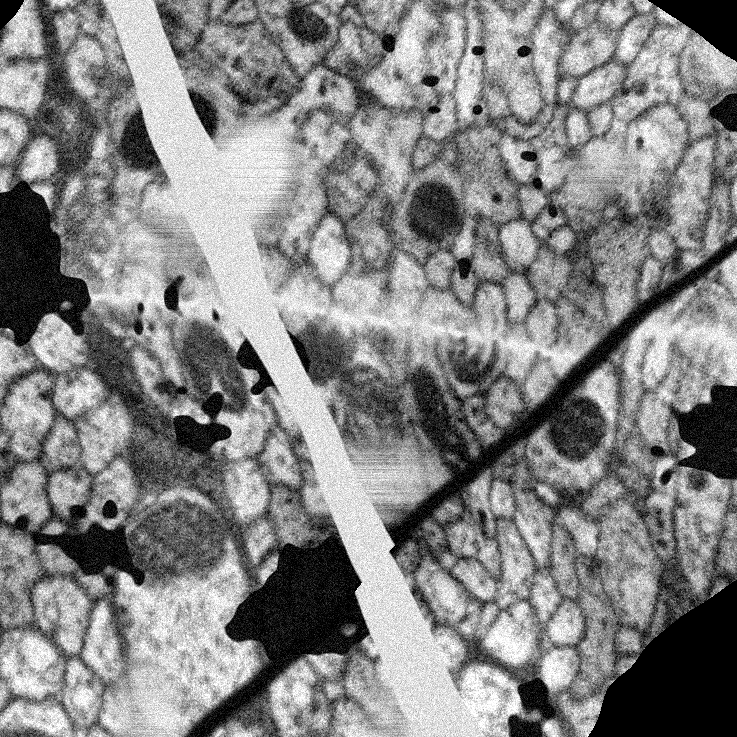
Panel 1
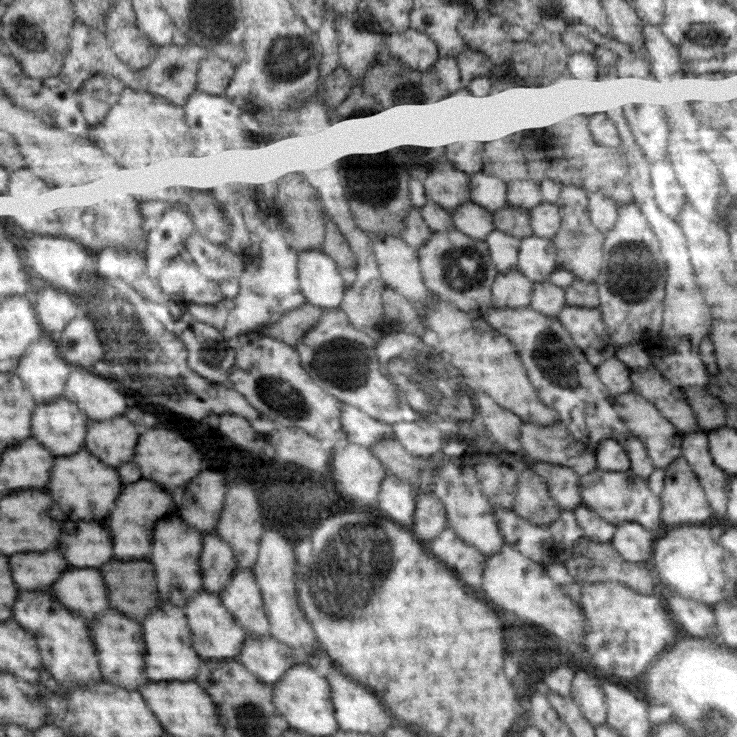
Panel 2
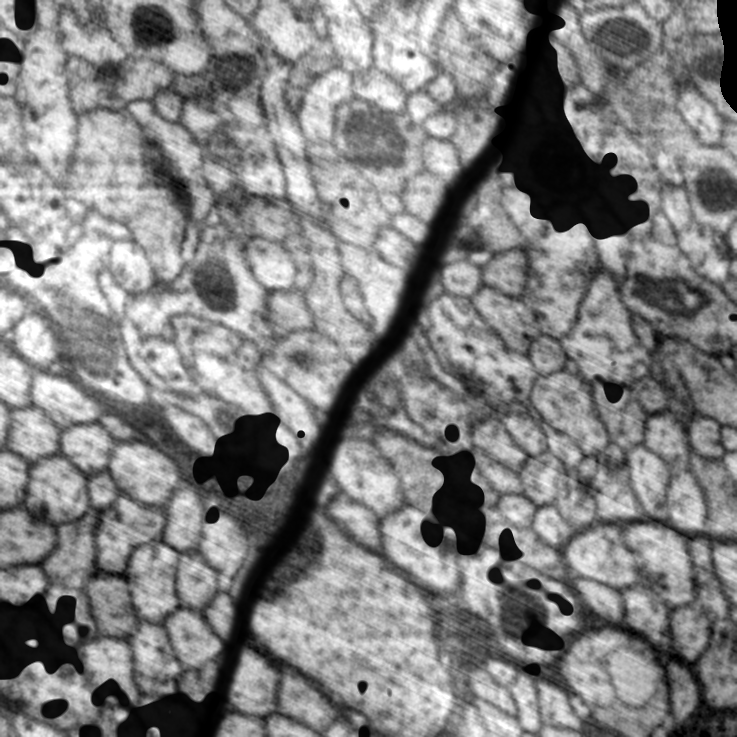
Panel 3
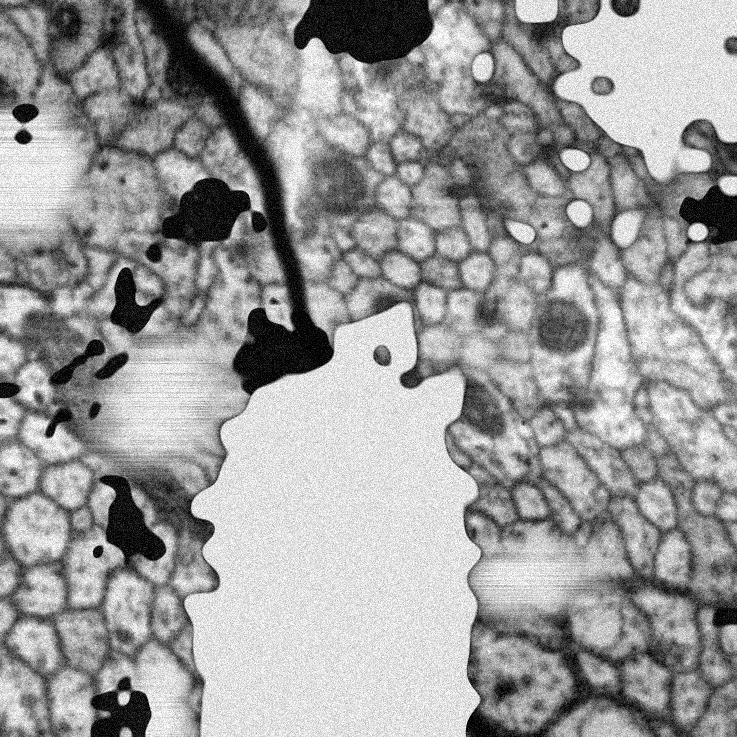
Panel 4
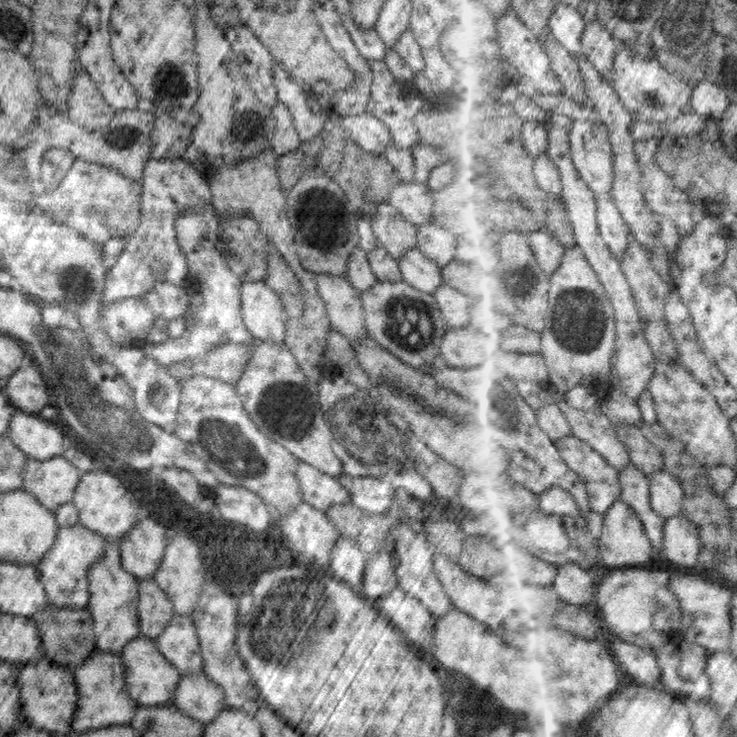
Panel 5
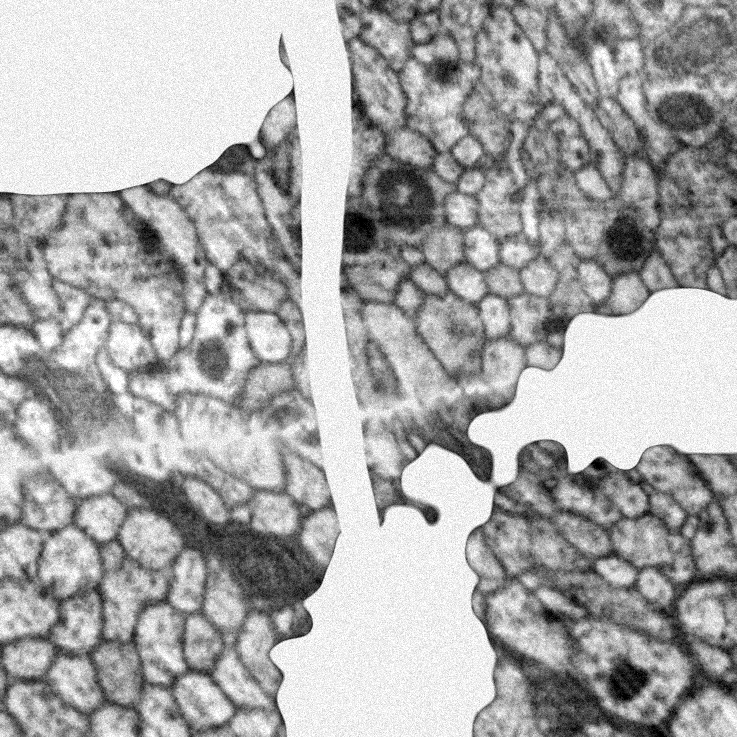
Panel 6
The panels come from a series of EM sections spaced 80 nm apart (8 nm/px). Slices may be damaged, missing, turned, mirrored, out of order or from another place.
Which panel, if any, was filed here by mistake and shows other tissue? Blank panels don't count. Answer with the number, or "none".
none

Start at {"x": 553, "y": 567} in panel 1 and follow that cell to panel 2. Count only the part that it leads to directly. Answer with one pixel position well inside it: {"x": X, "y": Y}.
{"x": 709, "y": 411}

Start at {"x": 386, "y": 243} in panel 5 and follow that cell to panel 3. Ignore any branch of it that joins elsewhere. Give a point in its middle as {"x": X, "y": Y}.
{"x": 427, "y": 199}

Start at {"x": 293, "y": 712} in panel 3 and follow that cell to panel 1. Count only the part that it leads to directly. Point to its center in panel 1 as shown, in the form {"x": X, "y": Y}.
{"x": 101, "y": 653}

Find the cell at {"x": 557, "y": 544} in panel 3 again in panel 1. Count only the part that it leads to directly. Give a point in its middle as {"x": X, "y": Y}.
{"x": 446, "y": 648}

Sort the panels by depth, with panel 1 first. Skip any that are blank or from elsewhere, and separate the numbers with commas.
1, 5, 2, 4, 6, 3

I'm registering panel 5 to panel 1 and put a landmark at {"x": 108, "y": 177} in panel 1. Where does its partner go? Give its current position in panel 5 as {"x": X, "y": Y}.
{"x": 71, "y": 329}

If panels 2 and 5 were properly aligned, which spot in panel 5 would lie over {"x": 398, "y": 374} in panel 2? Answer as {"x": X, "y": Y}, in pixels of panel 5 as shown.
{"x": 343, "y": 426}

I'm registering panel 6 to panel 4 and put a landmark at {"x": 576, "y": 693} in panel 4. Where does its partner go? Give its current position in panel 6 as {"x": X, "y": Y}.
{"x": 703, "y": 681}

